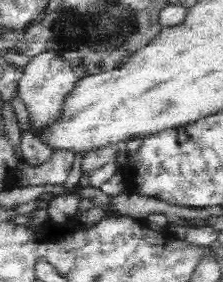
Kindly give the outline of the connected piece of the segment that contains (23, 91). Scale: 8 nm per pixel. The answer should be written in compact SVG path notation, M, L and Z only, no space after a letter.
M57 52L40 53L24 67L24 73L18 81L17 95L27 108L29 125L37 137L42 138L53 124L63 120L64 105L67 104L69 93L76 87L77 80L71 66Z

